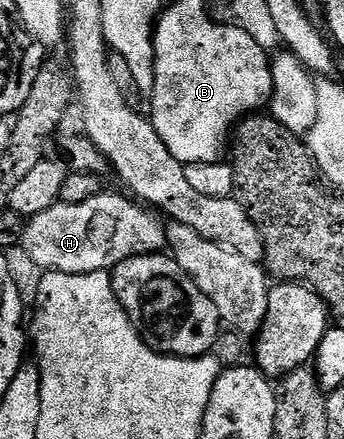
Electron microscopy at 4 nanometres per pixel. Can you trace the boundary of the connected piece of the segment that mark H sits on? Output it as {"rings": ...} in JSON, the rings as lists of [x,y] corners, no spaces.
{"rings":[[[104,192],[93,196],[93,200],[85,200],[85,204],[57,204],[29,219],[23,228],[21,245],[25,252],[29,252],[29,256],[33,256],[33,260],[37,260],[43,271],[57,274],[88,274],[98,270],[110,272],[117,264],[133,256],[162,251],[167,246],[164,219],[146,205],[140,204],[134,197],[128,197]]]}

